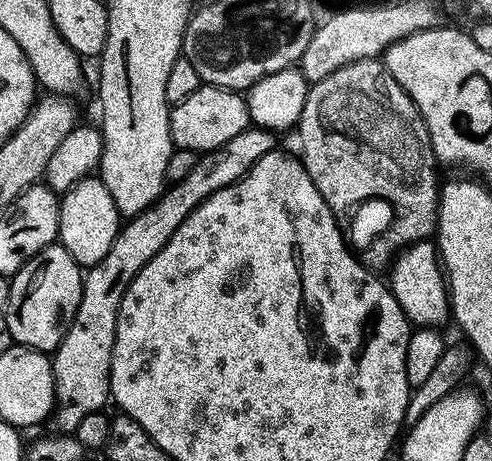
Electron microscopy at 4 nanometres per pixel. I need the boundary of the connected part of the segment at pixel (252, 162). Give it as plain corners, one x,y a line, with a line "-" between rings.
243,129
230,143
209,149
199,159
192,161
192,169
180,181
173,181
165,188
163,195
146,211
136,217
129,217
121,224
110,251
84,273
82,299
78,311
72,316
72,323
64,333
60,346
52,357
52,374
56,384
56,403
50,417
51,432
56,435
72,435
76,428
84,425
86,415
99,414
104,404
109,404
112,391
112,352
118,327
118,311
126,287
166,247
166,243
178,231
178,227
223,185
231,185
252,170
262,155
277,148
276,137
268,129

